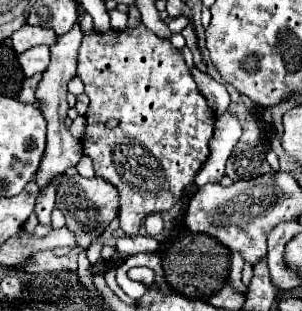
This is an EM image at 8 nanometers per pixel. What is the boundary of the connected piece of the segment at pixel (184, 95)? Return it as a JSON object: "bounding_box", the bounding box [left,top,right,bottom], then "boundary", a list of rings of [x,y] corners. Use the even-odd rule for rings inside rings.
{"bounding_box":[77,26,215,236],"boundary":[[[139,26],[131,32],[93,32],[83,36],[77,60],[77,76],[83,80],[85,94],[91,100],[85,114],[87,130],[83,136],[83,152],[93,158],[95,174],[119,190],[121,228],[125,234],[135,236],[141,228],[143,216],[171,210],[177,202],[181,202],[185,188],[193,184],[193,178],[209,154],[215,114],[207,106],[205,96],[199,92],[181,54],[171,46],[171,42],[161,40],[145,26]]]}

